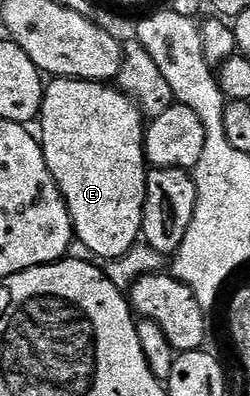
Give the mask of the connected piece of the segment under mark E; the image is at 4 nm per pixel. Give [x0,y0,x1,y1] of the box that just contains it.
[40,77,147,259]

